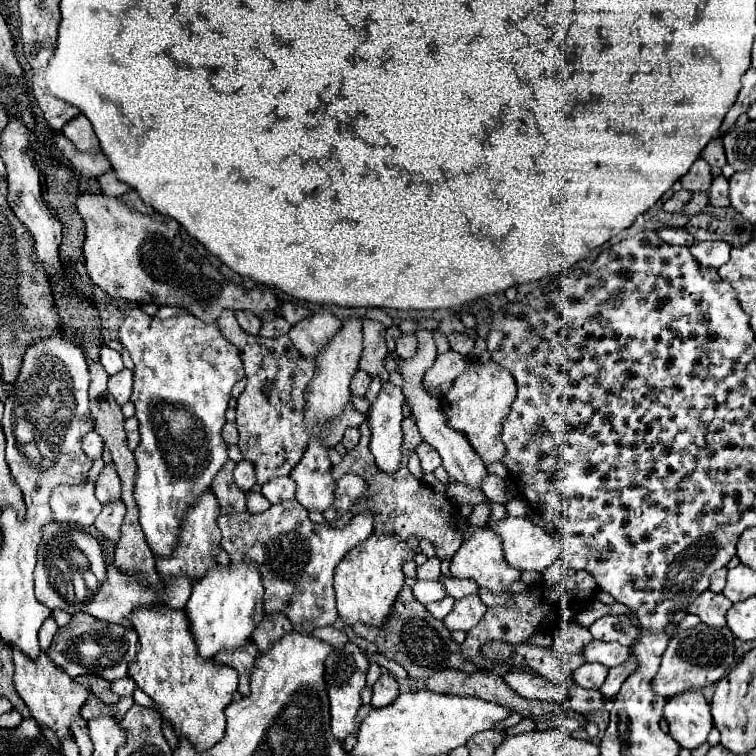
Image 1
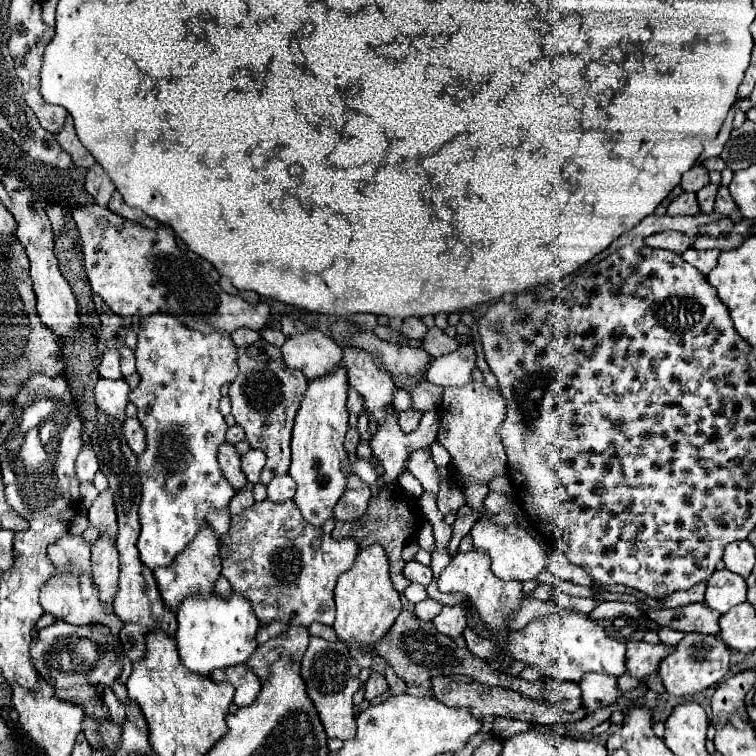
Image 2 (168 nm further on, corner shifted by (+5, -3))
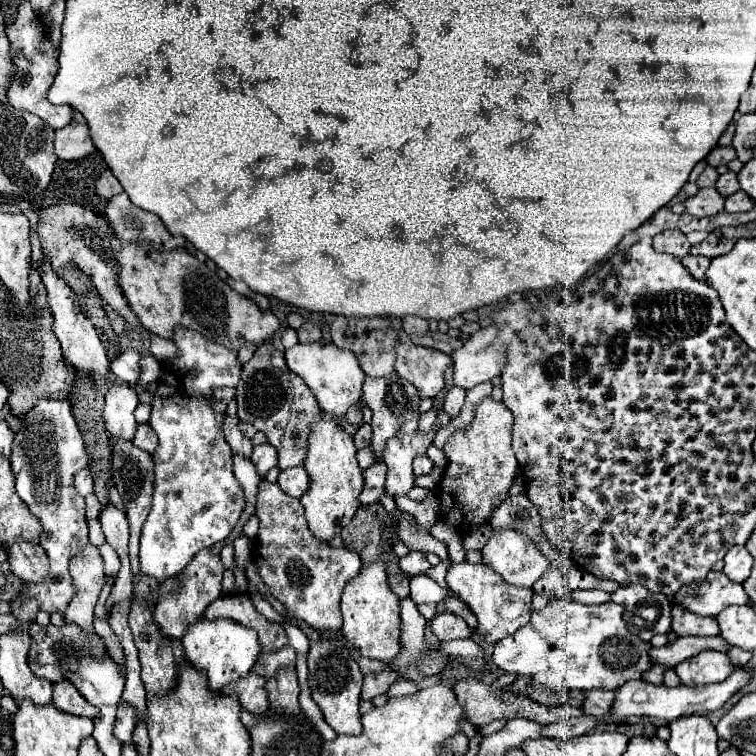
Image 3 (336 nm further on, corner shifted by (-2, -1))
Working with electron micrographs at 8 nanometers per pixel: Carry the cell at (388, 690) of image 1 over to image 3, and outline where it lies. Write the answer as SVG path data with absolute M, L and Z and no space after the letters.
M385 668L381 672L371 672L365 674L363 680L363 688L361 688L361 698L363 700L371 700L379 694L387 694L389 686L397 680L397 672L393 672L391 668Z

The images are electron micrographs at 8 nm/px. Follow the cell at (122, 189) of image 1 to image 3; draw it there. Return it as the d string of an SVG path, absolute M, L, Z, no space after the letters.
M105 170L105 172L97 178L97 182L95 182L95 192L97 192L101 198L107 198L107 200L109 200L111 196L123 192L123 188L121 188L119 180L111 174L111 170Z

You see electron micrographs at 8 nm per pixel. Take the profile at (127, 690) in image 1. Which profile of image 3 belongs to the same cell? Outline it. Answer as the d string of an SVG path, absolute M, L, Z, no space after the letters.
M119 702L117 706L117 720L115 720L115 736L119 742L127 744L131 742L131 736L133 736L133 730L135 730L135 712L133 712L133 706L127 704L127 702Z

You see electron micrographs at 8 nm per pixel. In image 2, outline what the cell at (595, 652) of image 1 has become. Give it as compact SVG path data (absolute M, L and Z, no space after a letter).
M558 606L556 614L536 618L522 630L508 632L504 646L506 654L528 666L540 668L544 678L558 682L580 682L588 672L622 676L626 672L626 644L610 638L602 622L580 614L584 612Z

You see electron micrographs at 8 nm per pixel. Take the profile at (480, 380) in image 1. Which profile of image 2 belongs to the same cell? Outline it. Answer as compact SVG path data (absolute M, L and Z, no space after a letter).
M470 382L464 388L446 388L442 408L438 410L440 428L436 440L448 450L458 478L468 484L490 484L496 476L506 474L506 454L498 436L498 428L506 416L500 390L490 390L480 382Z

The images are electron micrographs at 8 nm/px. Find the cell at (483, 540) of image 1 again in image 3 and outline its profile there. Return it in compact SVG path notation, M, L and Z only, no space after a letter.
M463 560L459 564L451 564L445 580L447 580L449 588L453 592L457 592L459 598L473 610L473 614L477 616L477 622L479 622L475 632L487 642L499 642L501 638L517 632L531 620L533 590L521 588L521 586L517 588L517 586L503 582L503 578L499 578L499 574L495 574L495 570L491 570L489 566L483 566L483 562L471 564L471 562Z

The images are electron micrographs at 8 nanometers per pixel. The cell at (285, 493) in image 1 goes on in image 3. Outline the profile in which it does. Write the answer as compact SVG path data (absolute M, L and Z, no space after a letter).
M295 466L295 468L283 470L283 472L279 474L277 484L279 484L279 488L281 488L285 494L289 494L289 496L293 496L293 498L299 498L299 496L307 490L307 486L309 486L309 476L307 476L307 472L303 470L303 466Z

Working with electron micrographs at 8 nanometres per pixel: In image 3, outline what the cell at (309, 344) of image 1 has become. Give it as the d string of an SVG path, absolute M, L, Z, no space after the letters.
M311 342L311 344L295 344L293 348L285 350L285 360L291 372L301 376L305 384L313 390L321 410L331 412L335 416L345 416L347 408L361 398L361 384L363 384L363 370L351 350L343 350L333 342Z

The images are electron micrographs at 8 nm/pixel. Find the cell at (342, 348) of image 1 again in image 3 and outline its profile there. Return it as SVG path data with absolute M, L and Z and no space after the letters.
M321 410L311 424L307 458L303 462L305 472L309 474L309 488L299 498L305 508L309 530L321 540L329 542L335 534L339 534L359 508L357 496L363 490L363 470L359 468L355 454L357 448L353 444L353 436L341 428L339 418L331 418L331 414L323 414Z

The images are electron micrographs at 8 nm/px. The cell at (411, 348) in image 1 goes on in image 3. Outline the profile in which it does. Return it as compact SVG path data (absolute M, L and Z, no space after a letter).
M397 342L395 354L395 372L409 380L421 398L435 398L445 388L443 372L451 364L451 356L411 342Z

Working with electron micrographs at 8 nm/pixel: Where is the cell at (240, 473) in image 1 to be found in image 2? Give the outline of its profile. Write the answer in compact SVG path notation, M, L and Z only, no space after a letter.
M250 450L248 454L242 456L242 470L244 470L248 482L258 484L260 472L262 472L262 468L264 468L264 462L266 462L266 456L264 456L264 452L260 452L260 450Z

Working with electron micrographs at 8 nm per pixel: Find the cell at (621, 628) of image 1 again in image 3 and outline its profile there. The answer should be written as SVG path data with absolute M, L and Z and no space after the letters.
M623 586L611 594L611 600L625 608L623 620L627 622L627 630L637 638L649 642L655 634L667 634L671 630L671 600L665 594L655 594L643 586Z

